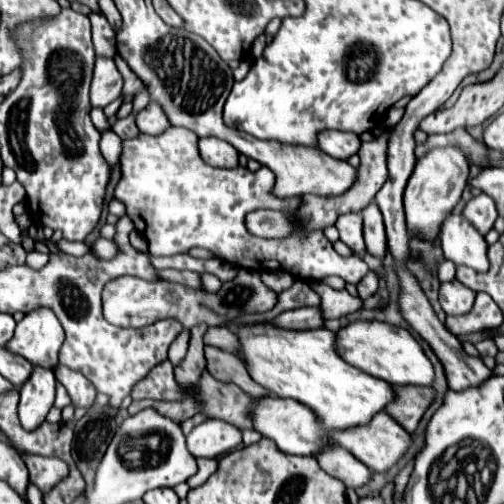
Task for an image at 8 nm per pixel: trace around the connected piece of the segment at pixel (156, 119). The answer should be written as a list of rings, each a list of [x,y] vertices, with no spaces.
[[[149,101],[149,105],[137,115],[137,127],[141,133],[147,135],[159,135],[171,127],[163,107],[155,101]]]

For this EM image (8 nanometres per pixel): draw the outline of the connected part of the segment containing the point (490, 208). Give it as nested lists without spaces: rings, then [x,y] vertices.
[[[481,193],[477,197],[473,197],[465,209],[463,209],[463,215],[475,225],[475,229],[485,235],[489,229],[493,229],[493,223],[497,219],[497,207],[495,207],[495,201]]]

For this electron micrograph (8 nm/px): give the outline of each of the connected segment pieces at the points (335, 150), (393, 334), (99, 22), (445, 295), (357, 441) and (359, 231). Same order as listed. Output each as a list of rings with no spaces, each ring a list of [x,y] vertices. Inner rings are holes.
[[[321,131],[317,137],[317,147],[335,159],[349,159],[359,151],[359,137],[355,133],[343,131]]]
[[[355,321],[339,329],[337,337],[339,337],[339,353],[343,353],[345,361],[351,361],[351,365],[395,387],[401,385],[429,387],[435,381],[435,369],[429,357],[425,355],[421,343],[403,327],[393,327],[381,321]]]
[[[91,13],[91,33],[93,33],[93,45],[97,55],[113,57],[115,55],[115,31],[107,23],[107,19],[99,13]]]
[[[457,279],[441,283],[439,303],[447,315],[467,315],[473,309],[475,291],[463,287]]]
[[[379,413],[379,417],[375,417],[371,425],[363,425],[363,429],[347,429],[347,433],[335,433],[335,441],[339,441],[343,449],[353,453],[375,473],[385,473],[393,465],[397,465],[397,461],[407,453],[407,449],[413,443],[411,435],[387,413]]]
[[[349,213],[337,219],[335,227],[339,229],[341,241],[353,249],[353,253],[365,251],[365,241],[363,241],[363,217],[359,213]]]

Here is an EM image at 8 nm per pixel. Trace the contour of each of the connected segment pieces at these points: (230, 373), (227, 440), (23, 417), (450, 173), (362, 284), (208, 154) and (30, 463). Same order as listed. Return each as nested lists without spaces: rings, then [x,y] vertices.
[[[205,345],[205,357],[207,357],[207,369],[211,369],[211,373],[215,373],[215,377],[223,379],[223,381],[235,381],[235,385],[239,385],[247,395],[251,397],[265,397],[269,395],[269,391],[261,385],[257,385],[249,371],[247,365],[241,357],[235,357],[231,353],[223,353],[221,349]]]
[[[207,419],[187,435],[193,457],[217,457],[241,445],[241,431],[221,419]]]
[[[35,365],[29,379],[21,385],[19,421],[27,429],[37,429],[55,401],[55,375],[51,369]]]
[[[435,147],[417,159],[415,169],[405,187],[405,217],[407,229],[411,235],[419,235],[423,239],[433,239],[439,233],[439,221],[443,221],[443,213],[453,209],[461,199],[461,193],[467,185],[467,155],[461,147]]]
[[[371,271],[371,273],[367,273],[367,277],[363,277],[357,285],[358,295],[363,300],[371,297],[371,295],[375,295],[378,289],[379,279],[377,279],[377,275],[375,275],[373,271]]]
[[[217,137],[199,139],[199,155],[211,167],[237,167],[237,157],[239,157],[239,153],[231,149],[231,145],[219,141]]]
[[[19,453],[29,469],[29,481],[43,493],[49,493],[57,483],[69,475],[69,465],[57,457],[41,457],[31,453]]]

